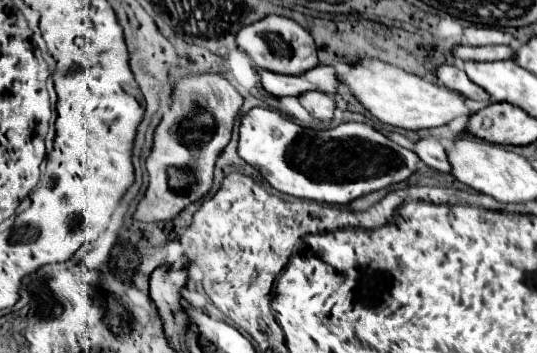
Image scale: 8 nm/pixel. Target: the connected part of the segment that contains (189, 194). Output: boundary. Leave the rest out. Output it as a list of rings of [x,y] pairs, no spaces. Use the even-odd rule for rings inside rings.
[[[201,75],[201,77],[183,77],[171,99],[169,115],[163,117],[161,125],[155,131],[153,151],[147,159],[147,173],[149,173],[149,187],[145,191],[145,197],[139,201],[135,219],[145,223],[157,223],[157,221],[171,221],[181,215],[185,207],[205,197],[213,187],[213,169],[215,161],[221,155],[221,151],[231,141],[233,123],[243,107],[243,97],[237,93],[237,89],[223,79],[221,75]],[[183,107],[195,107],[195,113],[187,119],[183,119],[171,135],[171,117],[179,117]]]

